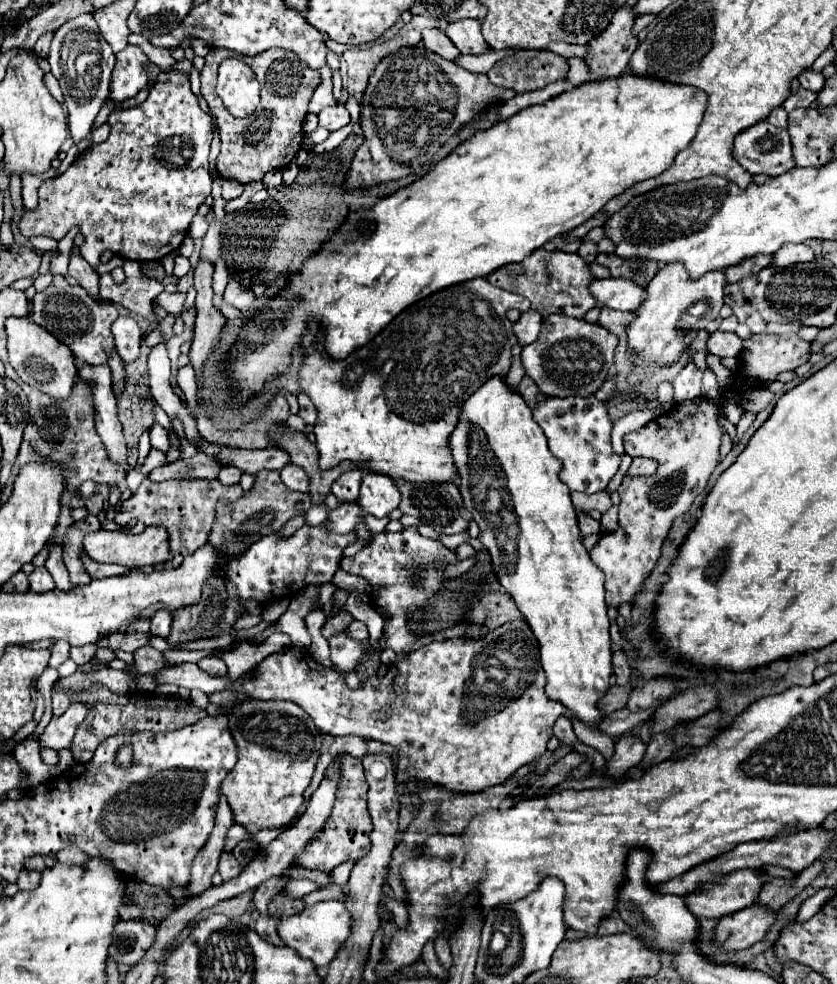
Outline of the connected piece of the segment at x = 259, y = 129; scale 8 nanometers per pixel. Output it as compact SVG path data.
M279 47L267 49L255 57L245 57L243 61L257 73L261 83L261 103L257 111L245 119L235 119L224 107L221 99L215 93L217 69L223 59L237 57L239 53L227 49L211 49L205 57L205 67L201 71L201 95L207 105L213 109L219 129L221 129L221 153L217 157L217 171L225 179L235 179L239 183L261 181L263 175L271 169L285 169L297 155L303 145L303 121L307 115L307 103L321 83L319 71L307 67L293 51L283 51Z

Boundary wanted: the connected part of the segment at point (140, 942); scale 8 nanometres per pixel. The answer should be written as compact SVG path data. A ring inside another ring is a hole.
M145 919L119 921L113 931L109 957L123 965L135 965L155 941L155 925Z

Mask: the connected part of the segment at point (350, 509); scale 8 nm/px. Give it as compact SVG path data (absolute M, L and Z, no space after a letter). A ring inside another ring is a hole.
M343 503L341 507L327 513L327 529L335 533L351 533L355 523L363 517L361 507L357 503Z

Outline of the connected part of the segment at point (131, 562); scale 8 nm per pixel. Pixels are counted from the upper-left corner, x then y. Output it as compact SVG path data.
M149 525L139 535L131 535L125 531L103 531L101 529L101 531L85 535L83 543L85 543L87 555L97 563L117 563L117 565L125 565L131 569L139 569L139 567L157 565L157 563L165 563L165 561L173 559L171 547L169 547L169 535L163 525Z

